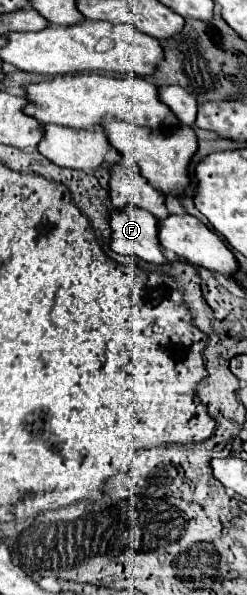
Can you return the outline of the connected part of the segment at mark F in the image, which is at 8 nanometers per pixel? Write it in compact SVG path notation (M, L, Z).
M137 206L123 210L109 210L111 218L111 250L117 254L135 254L151 264L165 264L157 240L157 218Z

